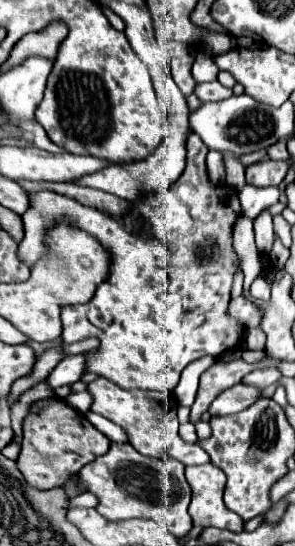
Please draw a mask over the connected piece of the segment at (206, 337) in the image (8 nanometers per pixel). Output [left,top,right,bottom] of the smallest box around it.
[18,131,244,393]

